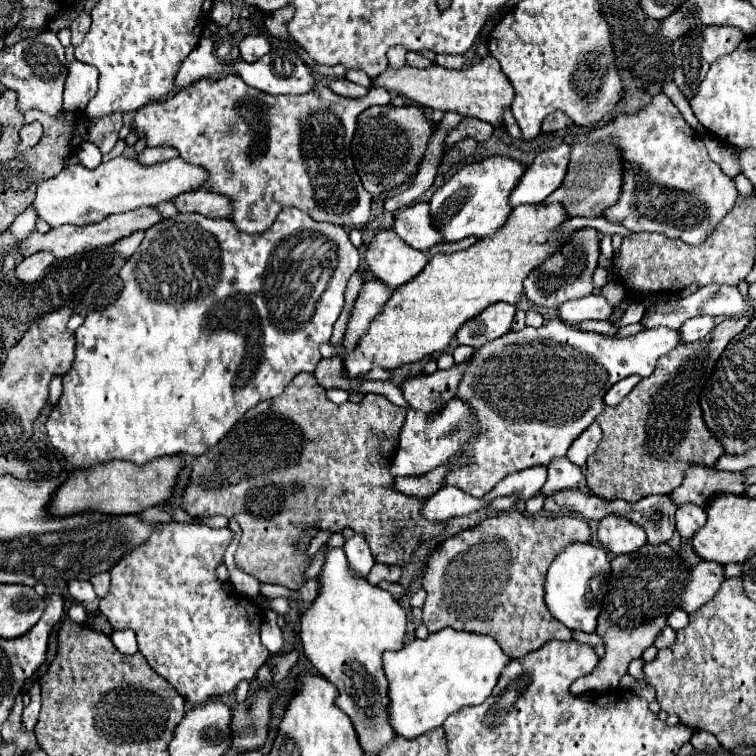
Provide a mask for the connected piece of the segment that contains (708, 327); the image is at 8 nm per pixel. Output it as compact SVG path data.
M693 318L693 320L687 320L681 328L679 328L679 334L681 334L681 342L695 342L695 340L701 340L707 336L707 332L711 332L715 326L715 318Z

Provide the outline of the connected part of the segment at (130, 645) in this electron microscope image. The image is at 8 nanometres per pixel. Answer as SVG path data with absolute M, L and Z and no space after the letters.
M117 630L111 634L111 640L115 644L115 648L123 654L137 654L137 636L131 630Z

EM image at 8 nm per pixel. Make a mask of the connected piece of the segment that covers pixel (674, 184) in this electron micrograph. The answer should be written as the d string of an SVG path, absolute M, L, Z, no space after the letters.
M657 94L635 114L615 114L605 126L575 136L571 144L605 140L619 146L623 156L621 196L603 212L605 220L617 222L631 232L657 232L697 246L733 208L737 198L733 180L709 158L695 130L665 94Z

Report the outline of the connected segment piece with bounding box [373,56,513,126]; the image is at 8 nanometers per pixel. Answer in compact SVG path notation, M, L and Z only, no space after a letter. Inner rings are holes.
M493 56L483 58L481 62L473 64L471 68L465 70L449 70L439 64L431 64L427 68L413 68L413 66L403 66L403 68L387 68L383 74L379 74L373 80L375 86L383 86L385 90L399 94L407 100L417 102L419 106L427 106L433 110L453 110L461 116L475 116L479 120L485 120L493 126L503 124L503 110L511 106L511 82L507 76L503 76L497 60Z

